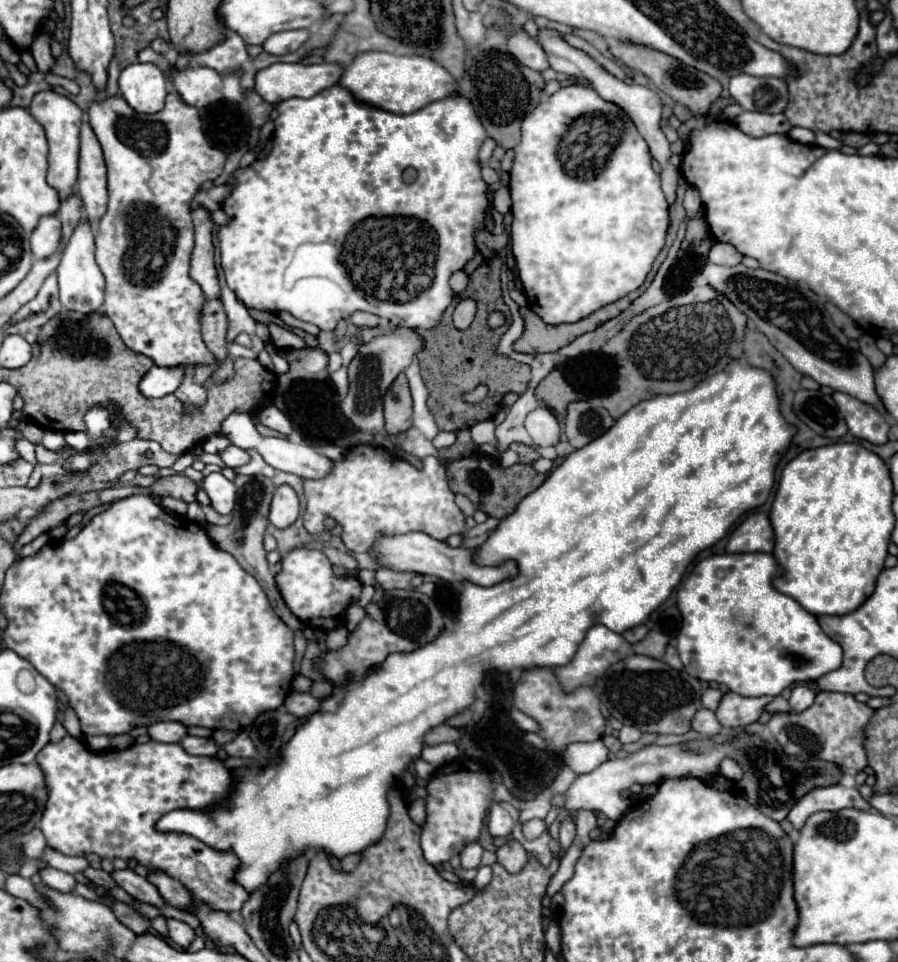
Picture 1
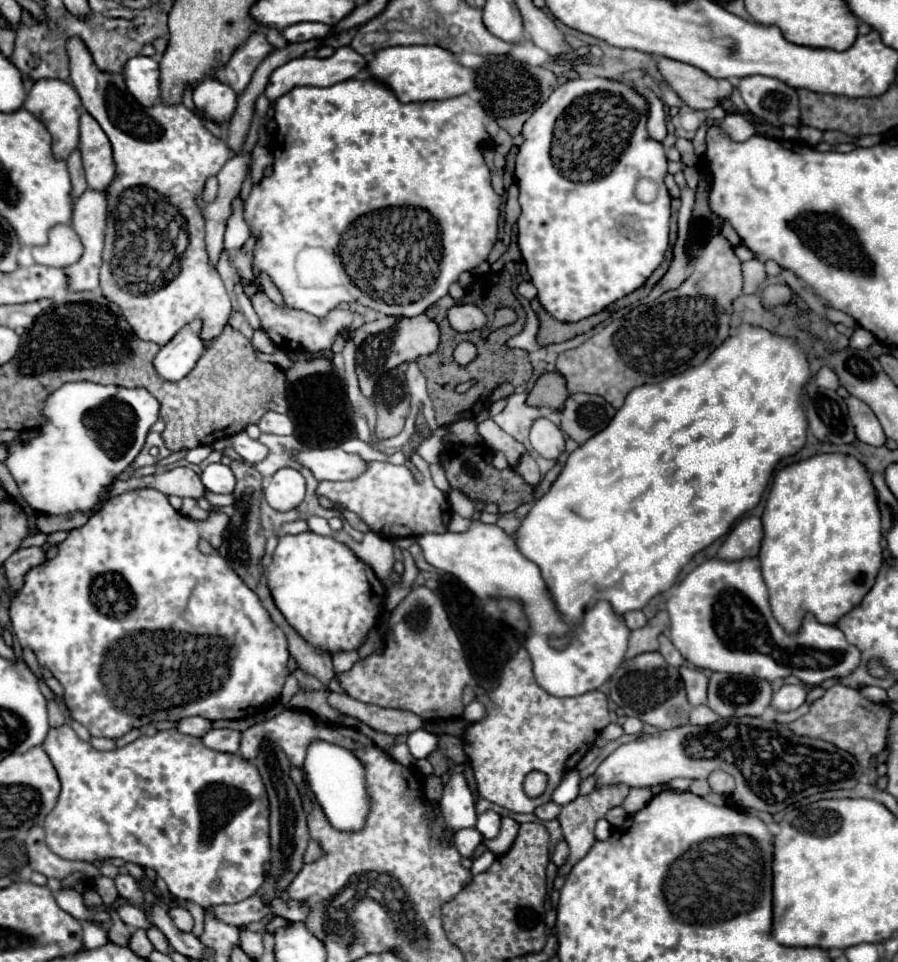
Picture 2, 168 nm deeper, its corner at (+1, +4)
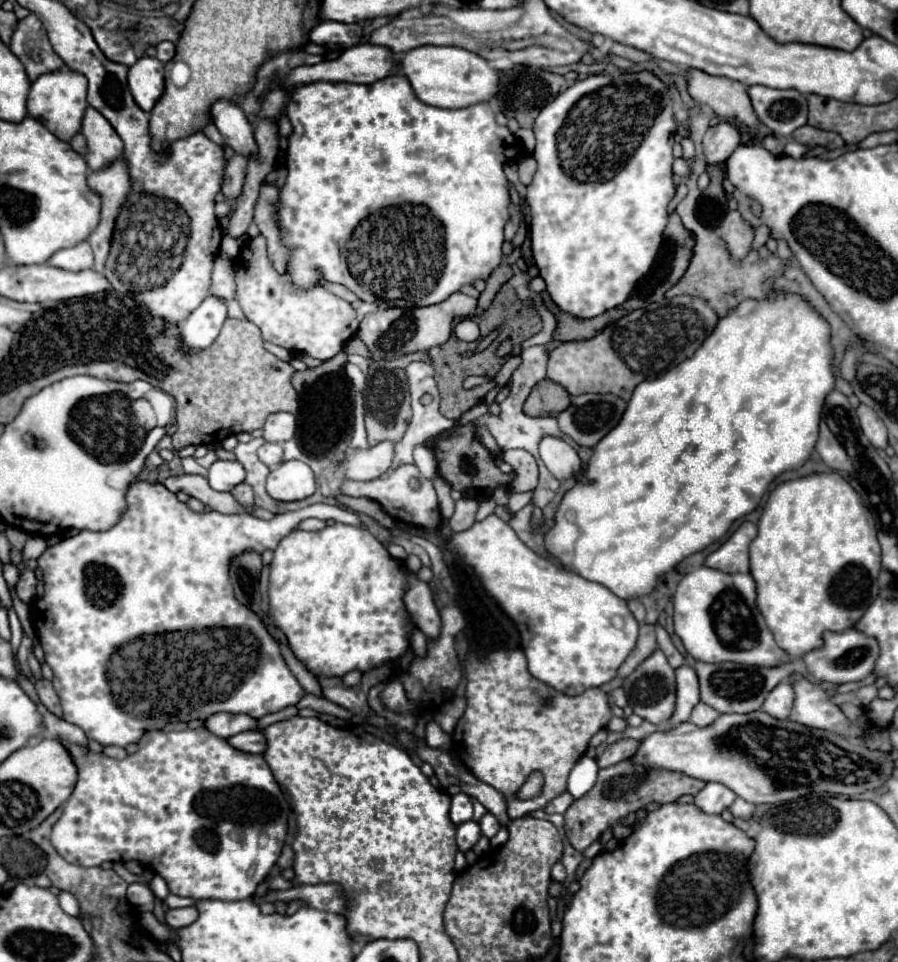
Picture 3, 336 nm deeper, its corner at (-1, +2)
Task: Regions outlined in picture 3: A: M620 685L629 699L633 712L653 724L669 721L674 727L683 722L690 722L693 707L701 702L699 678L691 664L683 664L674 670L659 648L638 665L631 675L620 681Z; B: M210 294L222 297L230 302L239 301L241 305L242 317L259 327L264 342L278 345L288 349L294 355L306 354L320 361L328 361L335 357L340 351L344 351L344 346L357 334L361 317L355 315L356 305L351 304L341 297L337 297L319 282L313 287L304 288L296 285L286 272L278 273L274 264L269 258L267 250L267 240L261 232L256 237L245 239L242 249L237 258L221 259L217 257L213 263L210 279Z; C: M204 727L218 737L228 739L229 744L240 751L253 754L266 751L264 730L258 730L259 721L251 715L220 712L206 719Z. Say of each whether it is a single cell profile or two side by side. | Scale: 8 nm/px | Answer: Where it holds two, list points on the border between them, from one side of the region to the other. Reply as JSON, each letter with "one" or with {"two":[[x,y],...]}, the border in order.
{"A":{"two":[[674,670],[675,701],[669,720]]},"B":{"two":[[233,261],[232,275],[235,286],[235,300]]},"C":{"two":[[258,730],[245,730],[227,738]]}}

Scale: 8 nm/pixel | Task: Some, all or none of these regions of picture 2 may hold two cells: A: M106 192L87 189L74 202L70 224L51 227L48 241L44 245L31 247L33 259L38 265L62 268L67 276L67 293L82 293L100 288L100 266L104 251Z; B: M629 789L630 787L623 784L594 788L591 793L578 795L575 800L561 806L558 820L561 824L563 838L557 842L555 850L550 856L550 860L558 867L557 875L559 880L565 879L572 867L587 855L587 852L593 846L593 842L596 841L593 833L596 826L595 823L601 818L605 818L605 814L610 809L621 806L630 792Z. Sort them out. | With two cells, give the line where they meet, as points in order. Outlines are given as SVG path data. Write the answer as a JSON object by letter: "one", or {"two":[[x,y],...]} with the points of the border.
{"A":{"two":[[70,224],[82,244],[82,252],[74,263],[62,268]]},"B":{"two":[[563,836],[567,843],[568,855],[566,860],[558,867]]}}

